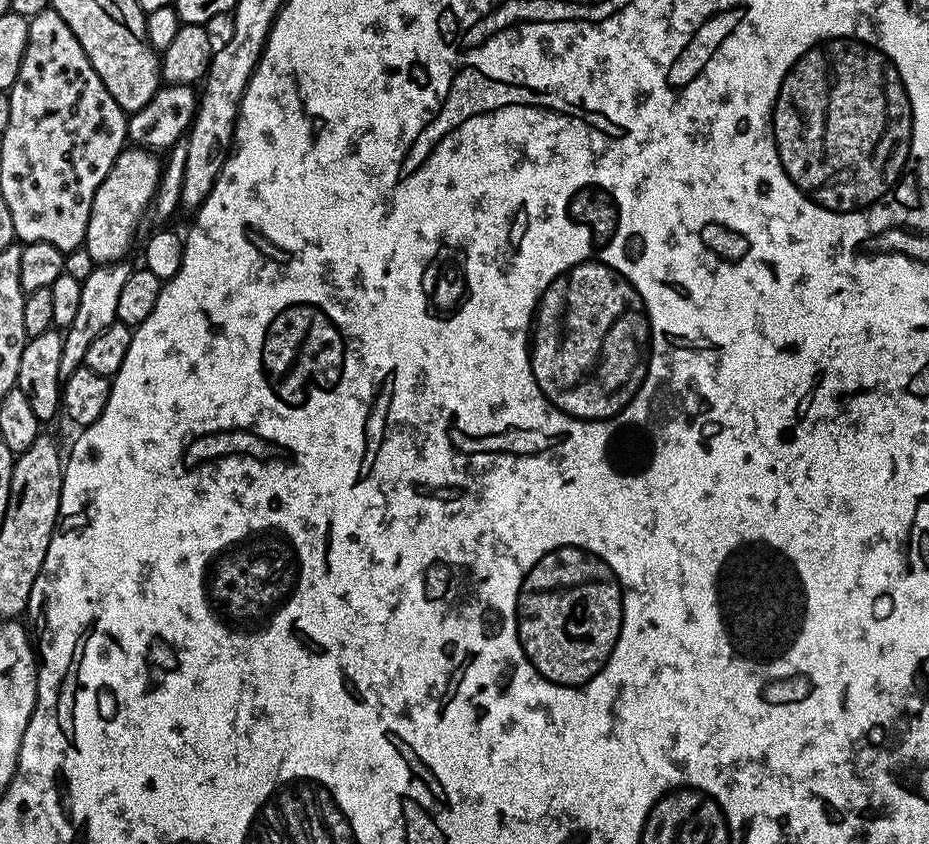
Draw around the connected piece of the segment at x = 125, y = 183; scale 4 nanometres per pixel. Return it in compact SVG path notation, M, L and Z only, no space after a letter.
M139 146L125 147L123 152L118 154L114 166L110 166L110 174L102 178L102 186L94 194L94 202L90 206L90 218L86 226L84 235L83 251L88 251L88 256L96 264L106 264L116 262L121 259L120 256L132 244L132 231L136 228L136 223L142 220L146 209L156 194L157 187L160 183L160 174L162 171L162 160L155 151Z

